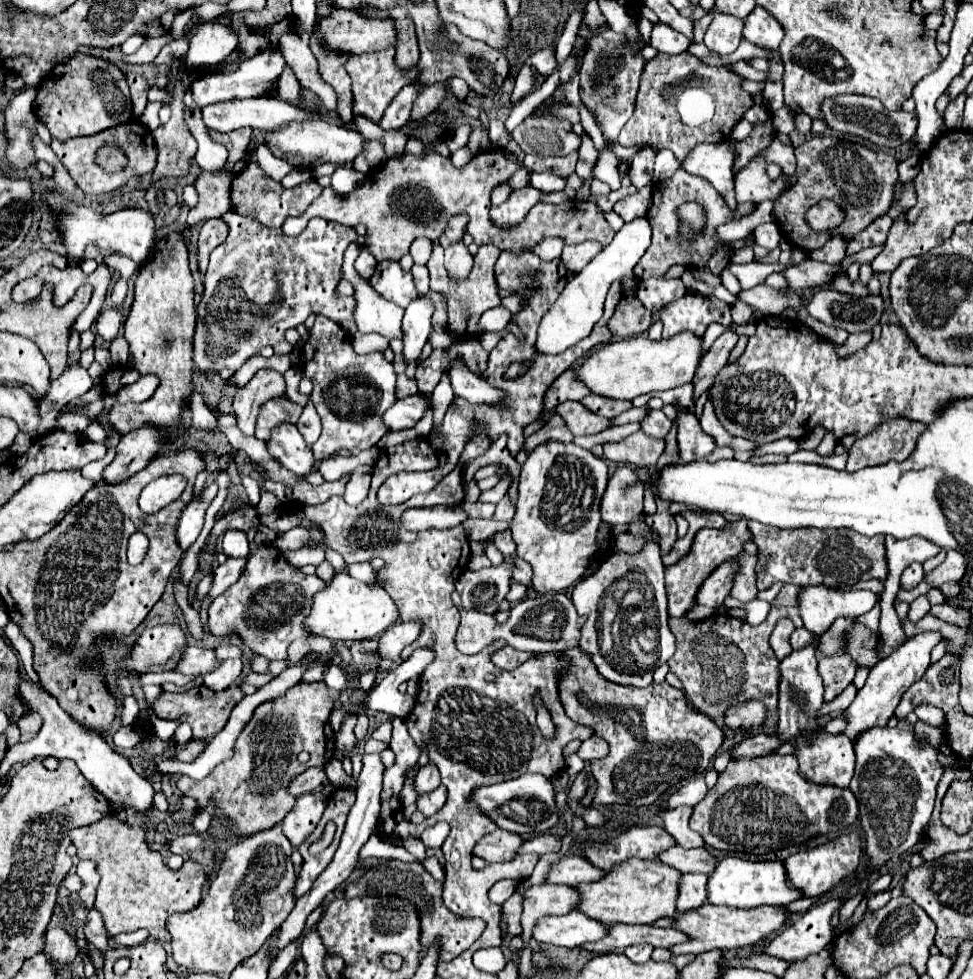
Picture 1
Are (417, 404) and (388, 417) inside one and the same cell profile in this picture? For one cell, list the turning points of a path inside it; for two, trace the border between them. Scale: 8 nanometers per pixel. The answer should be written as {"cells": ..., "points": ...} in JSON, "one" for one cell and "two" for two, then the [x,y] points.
{"cells":"one","points":[[407,410]]}

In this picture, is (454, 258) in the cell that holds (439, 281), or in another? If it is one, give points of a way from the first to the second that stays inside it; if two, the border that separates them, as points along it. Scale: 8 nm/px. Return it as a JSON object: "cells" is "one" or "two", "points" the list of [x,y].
{"cells":"two","points":[[445,249],[445,268],[449,272],[449,280],[451,282],[461,283],[469,277],[474,264],[474,257]]}

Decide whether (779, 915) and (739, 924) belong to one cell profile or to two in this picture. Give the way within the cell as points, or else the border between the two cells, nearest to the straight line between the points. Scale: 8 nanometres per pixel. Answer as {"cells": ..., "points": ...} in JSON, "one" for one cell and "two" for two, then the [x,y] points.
{"cells":"one","points":[[759,924]]}

